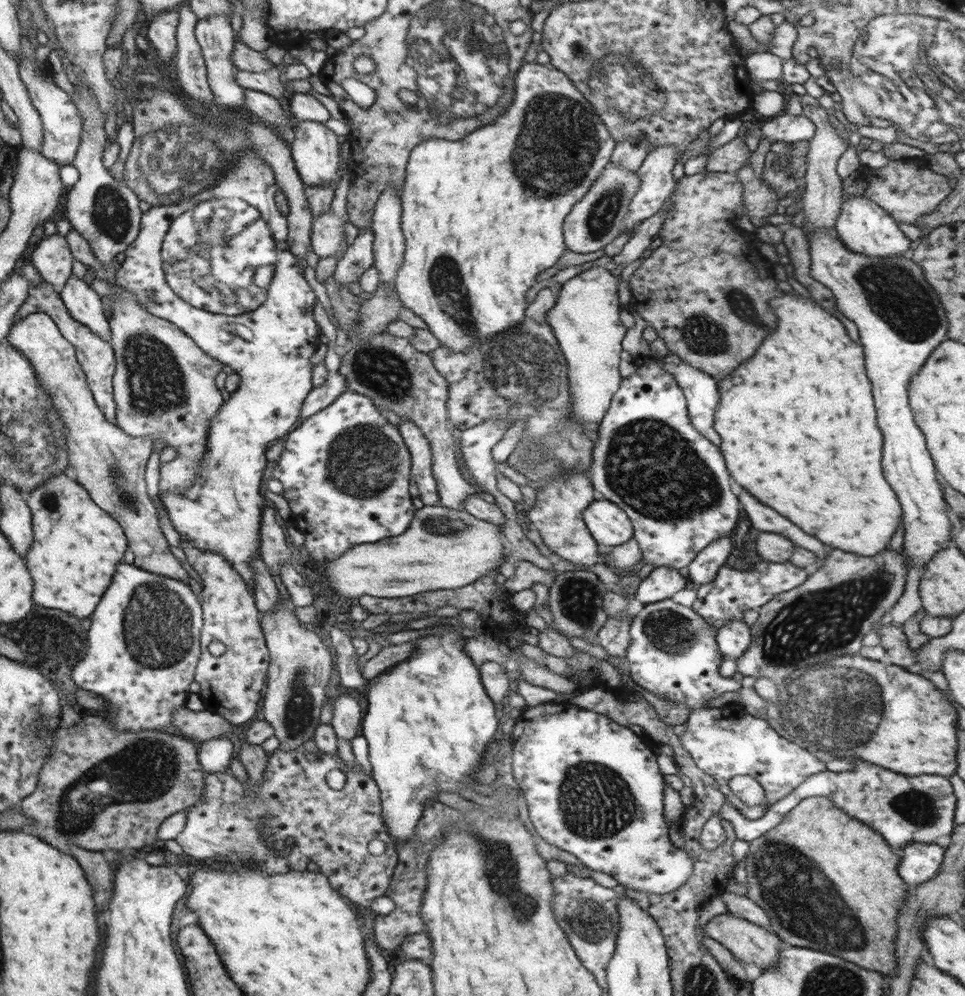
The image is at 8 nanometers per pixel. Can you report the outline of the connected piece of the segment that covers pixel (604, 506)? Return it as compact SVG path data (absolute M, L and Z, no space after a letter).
M595 500L583 519L597 544L616 546L633 537L630 517L610 500Z

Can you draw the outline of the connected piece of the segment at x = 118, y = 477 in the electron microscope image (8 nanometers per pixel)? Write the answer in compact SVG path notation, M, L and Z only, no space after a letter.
M35 312L24 318L14 319L7 342L19 350L37 370L42 389L50 396L54 409L64 425L64 441L69 452L72 476L82 484L98 506L117 519L125 528L129 545L135 554L136 564L142 569L158 573L160 576L188 580L187 570L168 548L168 542L160 526L158 512L150 502L144 482L146 462L152 454L154 437L132 437L118 425L111 422L101 411L89 388L88 378L81 362L78 362L76 349L66 340L57 323L48 313Z

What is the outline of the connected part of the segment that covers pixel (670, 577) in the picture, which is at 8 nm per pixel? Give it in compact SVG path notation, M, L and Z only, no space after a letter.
M658 567L637 586L635 598L643 605L671 599L678 590L685 588L687 577L680 575L677 568Z

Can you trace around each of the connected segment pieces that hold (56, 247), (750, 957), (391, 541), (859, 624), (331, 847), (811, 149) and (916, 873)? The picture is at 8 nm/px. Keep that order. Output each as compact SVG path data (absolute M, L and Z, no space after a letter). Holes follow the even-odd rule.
M56 232L45 235L32 251L31 260L43 280L61 290L72 275L73 256L67 238Z
M729 912L720 916L714 916L706 924L705 928L700 930L700 934L704 934L720 942L722 946L730 950L738 961L756 964L762 971L777 965L779 952L786 947L783 940L778 938L773 932L771 933L764 927L748 922L748 920Z
M439 504L438 506L424 506L424 508L421 510L417 510L414 518L411 520L410 526L402 534L399 534L398 536L391 536L390 538L384 538L383 540L379 540L378 542L374 543L370 542L366 544L357 544L334 560L326 560L318 563L318 567L321 565L321 563L324 563L324 568L322 568L322 570L324 570L326 582L328 582L328 585L330 585L330 588L333 590L333 592L340 594L345 598L353 601L362 595L382 598L400 598L417 595L418 593L425 593L426 591L431 590L460 588L472 584L474 581L479 580L483 576L489 574L489 572L493 572L493 570L497 570L497 568L499 569L500 566L506 562L510 552L511 546L502 532L502 526L479 519L477 516L474 516L468 511L448 510L448 508L445 508Z
M888 545L874 556L860 556L843 550L832 550L822 565L799 587L777 594L770 602L758 609L756 622L749 627L752 644L737 659L738 677L743 675L771 678L775 684L787 682L793 687L795 675L810 664L825 663L835 656L858 654L863 648L862 640L882 617L891 611L893 605L905 591L909 564L903 550L893 550Z
M312 738L294 750L278 748L268 753L263 781L258 784L250 777L240 783L230 768L221 773L206 773L202 800L186 811L184 830L175 840L183 852L196 860L243 864L248 860L265 862L269 848L297 836L308 836L312 838L310 862L318 865L319 874L326 876L330 886L360 910L371 910L372 900L385 895L394 870L400 867L385 823L381 792L357 761L347 766L339 755L320 750ZM306 752L316 754L318 761L308 761ZM336 768L346 776L341 790L334 790L326 783L326 774ZM265 830L270 832L268 844L264 844ZM376 839L386 843L386 850L380 856L368 851L369 843Z
M811 95L799 96L806 115L815 125L816 132L809 140L808 154L806 156L806 174L803 177L802 210L805 216L805 225L809 233L816 229L826 229L835 232L835 220L842 206L842 182L836 173L838 159L844 154L847 145L842 142L841 134L844 126L836 116L818 103L818 99Z
M908 844L900 854L900 877L916 887L938 876L945 850L938 844Z

